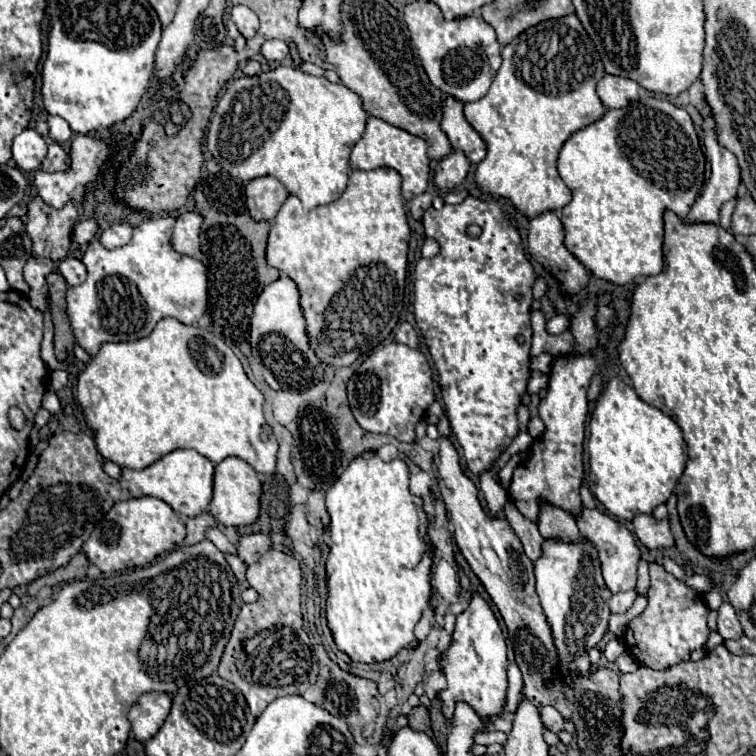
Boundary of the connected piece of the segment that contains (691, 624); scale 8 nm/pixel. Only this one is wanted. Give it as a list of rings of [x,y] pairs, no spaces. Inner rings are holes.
[[[650,563],[648,607],[644,609],[644,613],[640,613],[628,623],[624,635],[626,647],[640,665],[658,671],[670,669],[676,663],[688,661],[690,653],[708,641],[710,629],[706,625],[706,617],[708,607],[696,589],[666,573],[660,565]]]

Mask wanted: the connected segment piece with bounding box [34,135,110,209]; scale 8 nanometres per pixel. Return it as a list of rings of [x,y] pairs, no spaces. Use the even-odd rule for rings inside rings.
[[[76,135],[72,141],[72,149],[70,149],[70,169],[64,173],[36,171],[34,187],[36,187],[38,195],[56,209],[64,207],[68,201],[82,201],[86,185],[98,179],[98,171],[104,165],[104,161],[108,159],[108,155],[110,155],[110,147],[102,139],[96,139],[92,135]]]

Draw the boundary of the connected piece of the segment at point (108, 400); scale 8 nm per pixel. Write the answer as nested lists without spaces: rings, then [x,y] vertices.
[[[172,317],[162,319],[144,339],[104,343],[78,377],[78,403],[86,425],[96,431],[100,455],[120,467],[144,469],[170,451],[194,449],[212,463],[220,463],[226,457],[240,457],[256,473],[272,475],[276,471],[278,441],[264,419],[264,395],[260,389],[248,379],[242,363],[222,339]]]

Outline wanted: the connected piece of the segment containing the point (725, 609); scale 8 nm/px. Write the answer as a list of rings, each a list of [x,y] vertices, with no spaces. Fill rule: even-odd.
[[[724,601],[718,609],[718,633],[728,641],[728,639],[740,639],[742,627],[740,621],[736,617],[736,611],[732,609],[732,605],[728,601]]]

